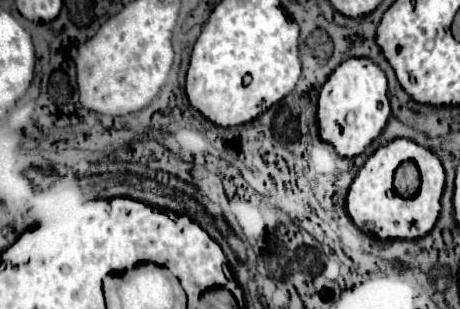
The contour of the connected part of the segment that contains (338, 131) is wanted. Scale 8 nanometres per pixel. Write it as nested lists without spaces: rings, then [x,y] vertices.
[[[349,58],[335,68],[319,92],[319,136],[333,144],[339,156],[361,154],[385,128],[391,114],[387,98],[387,78],[369,58]]]

